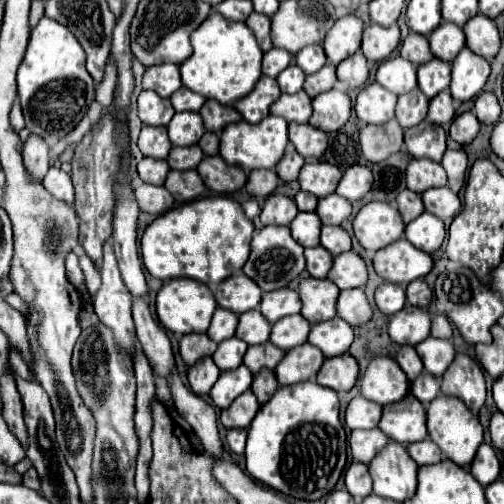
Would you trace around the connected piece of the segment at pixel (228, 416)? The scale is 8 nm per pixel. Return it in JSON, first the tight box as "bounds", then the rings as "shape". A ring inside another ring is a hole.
{"bounds":[221,390,259,428],"shape":[[[251,390],[243,392],[229,408],[221,410],[221,424],[225,428],[249,428],[257,410],[259,410],[259,404],[253,392]]]}

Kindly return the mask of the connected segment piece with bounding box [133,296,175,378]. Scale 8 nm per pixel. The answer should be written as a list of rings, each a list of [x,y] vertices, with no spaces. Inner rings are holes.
[[[145,296],[133,298],[133,320],[135,320],[137,338],[143,346],[145,356],[151,362],[151,368],[159,376],[167,378],[171,368],[175,366],[171,344],[169,344],[169,338],[167,338],[165,330],[159,324],[155,324],[155,320],[149,312],[149,302],[147,302]]]

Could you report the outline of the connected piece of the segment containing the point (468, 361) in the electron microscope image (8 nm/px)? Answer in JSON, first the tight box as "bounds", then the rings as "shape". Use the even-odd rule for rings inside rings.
{"bounds":[441,354,485,414],"shape":[[[457,354],[453,364],[445,370],[441,392],[461,398],[473,414],[479,414],[485,402],[485,376],[481,366],[471,356]]]}

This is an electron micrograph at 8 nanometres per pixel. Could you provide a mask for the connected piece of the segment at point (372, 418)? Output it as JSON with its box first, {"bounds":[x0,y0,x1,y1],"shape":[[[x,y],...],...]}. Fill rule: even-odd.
{"bounds":[345,394,383,430],"shape":[[[359,394],[347,406],[345,424],[351,430],[355,430],[355,428],[375,428],[381,420],[381,410],[383,410],[383,406],[379,406],[377,402],[371,402],[371,400],[367,400]]]}

